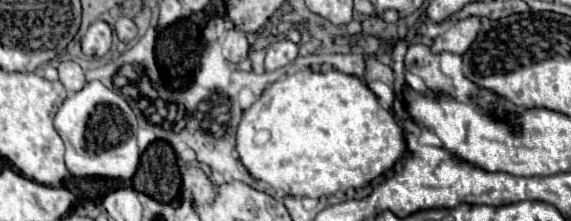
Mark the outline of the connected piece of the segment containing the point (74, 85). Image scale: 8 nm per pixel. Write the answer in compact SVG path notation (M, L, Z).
M72 60L60 62L58 72L60 72L60 82L64 84L64 88L66 88L68 92L78 92L78 90L82 90L82 86L86 84L82 68L80 68L76 62L72 62Z

